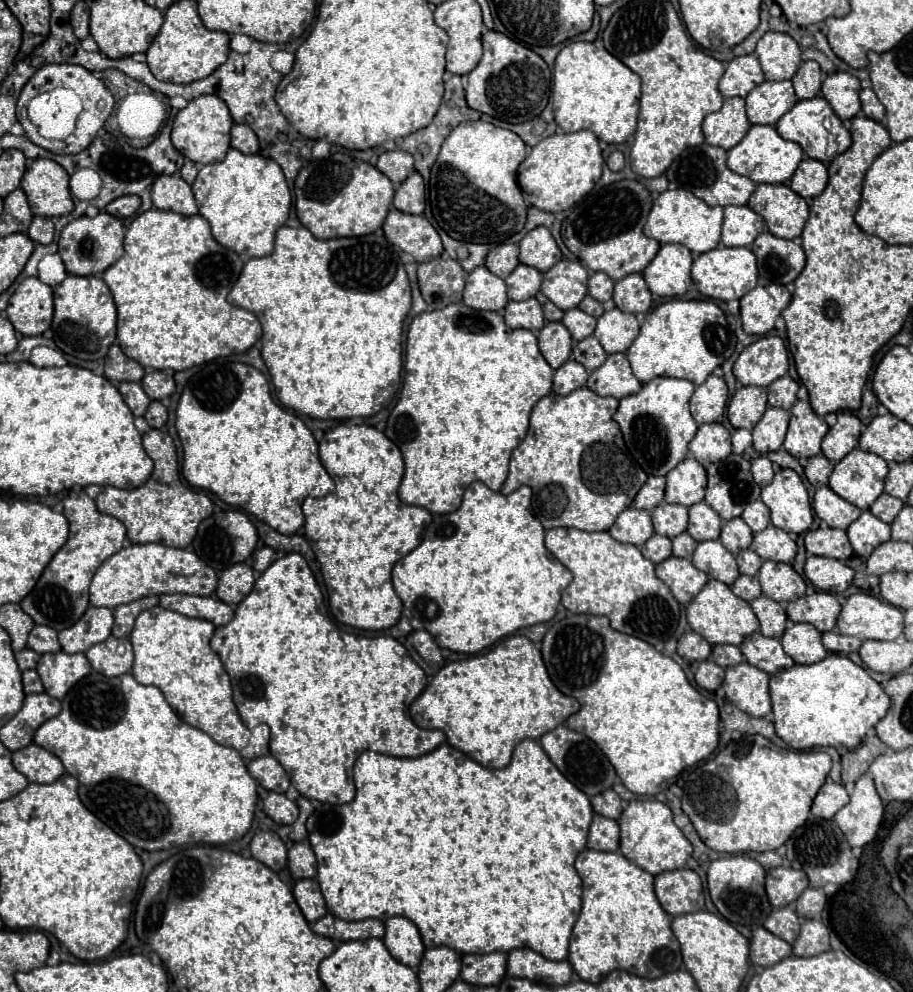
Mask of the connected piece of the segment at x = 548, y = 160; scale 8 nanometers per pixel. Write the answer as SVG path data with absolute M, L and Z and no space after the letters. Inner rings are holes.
M584 129L574 131L576 133L562 132L554 133L542 139L538 145L534 145L530 155L518 167L518 183L524 193L524 199L530 205L550 213L566 211L584 195L588 195L600 179L604 163L600 143L596 141L598 137L592 131Z

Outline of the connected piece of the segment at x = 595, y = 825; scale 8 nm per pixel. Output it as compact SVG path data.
M594 815L588 831L588 847L596 851L616 851L620 847L620 829L614 819Z

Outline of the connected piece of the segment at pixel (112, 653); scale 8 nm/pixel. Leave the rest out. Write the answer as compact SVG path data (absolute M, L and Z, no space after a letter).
M108 637L106 641L92 645L86 651L86 657L92 669L106 677L120 677L128 673L134 661L130 639L116 639L116 637Z

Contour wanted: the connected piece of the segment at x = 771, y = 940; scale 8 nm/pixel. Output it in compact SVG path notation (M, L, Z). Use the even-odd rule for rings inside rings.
M758 927L750 939L750 961L754 965L770 967L792 955L792 945L776 937L764 927Z

